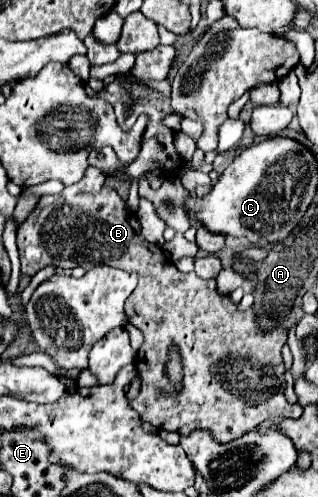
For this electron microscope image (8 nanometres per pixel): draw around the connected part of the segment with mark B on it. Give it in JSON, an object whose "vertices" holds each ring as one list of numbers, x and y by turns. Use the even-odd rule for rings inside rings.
{"vertices":[[88,168,80,182,66,186,56,196,44,196,40,200,32,216,20,226,16,238,22,274,34,276,40,268,46,266,82,266,88,270,98,264,138,272,140,282,134,294,130,294,126,300,126,316,144,334,144,344,136,352,134,360,142,388,134,400,128,400,128,404,142,416,142,420,150,422,156,430,178,432,180,436,188,436,194,430,208,430,218,444,228,444,252,430,256,426,256,418,298,418,302,414,302,406,290,404,284,396,286,368,282,360,282,346,288,340,286,328,260,328,256,322,254,308,238,310,238,304,234,304,228,294,220,294,216,290,216,280,204,280,194,272,180,272,160,246,150,244,140,236,138,218,126,208,124,200,114,190,108,190,104,186,104,180,106,178,100,170],[170,342,178,342,186,366,186,382,180,390,180,396,176,396,176,392,170,392,172,386,164,376,164,364,168,360]]}

